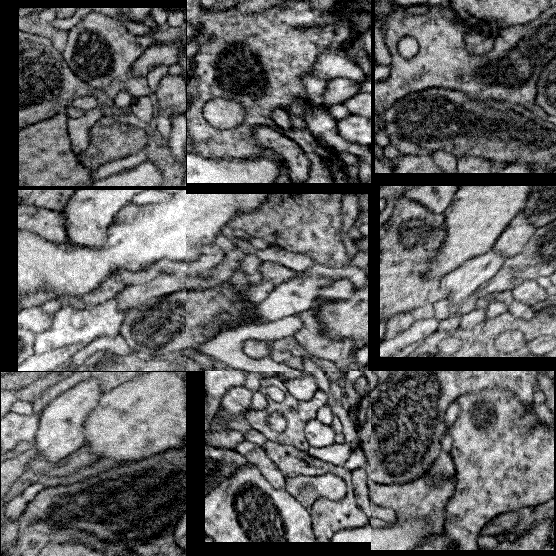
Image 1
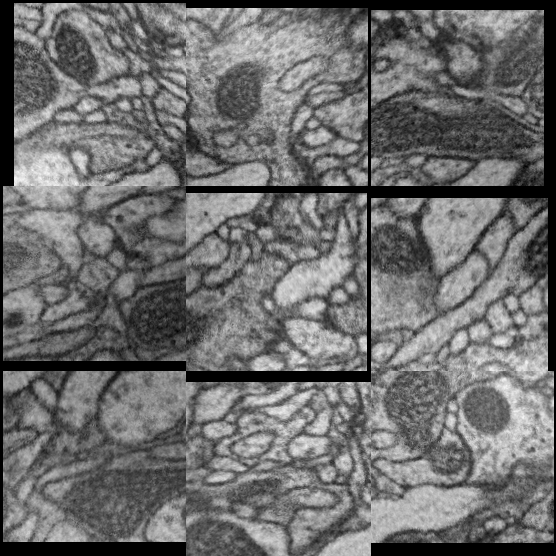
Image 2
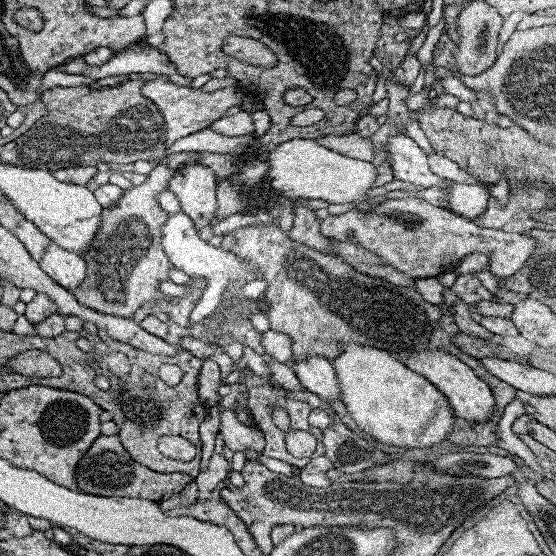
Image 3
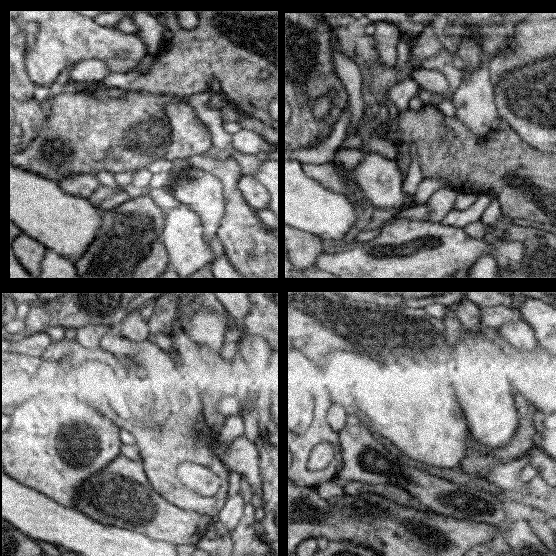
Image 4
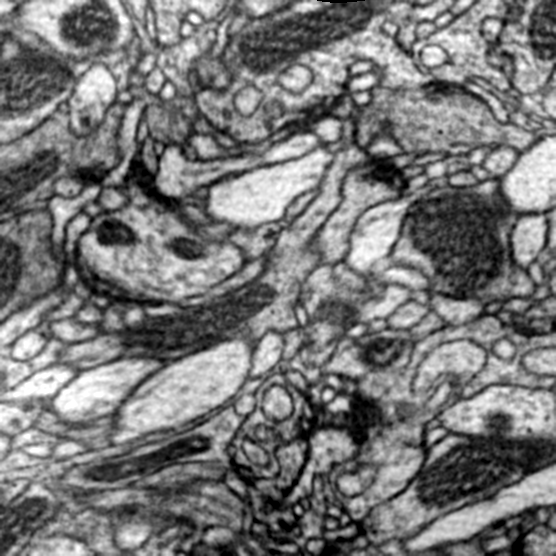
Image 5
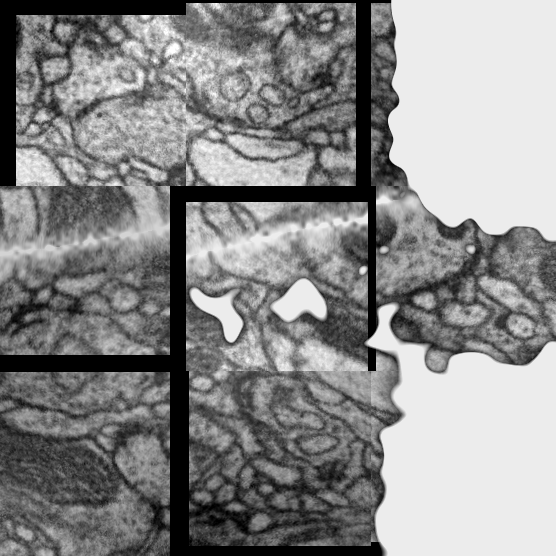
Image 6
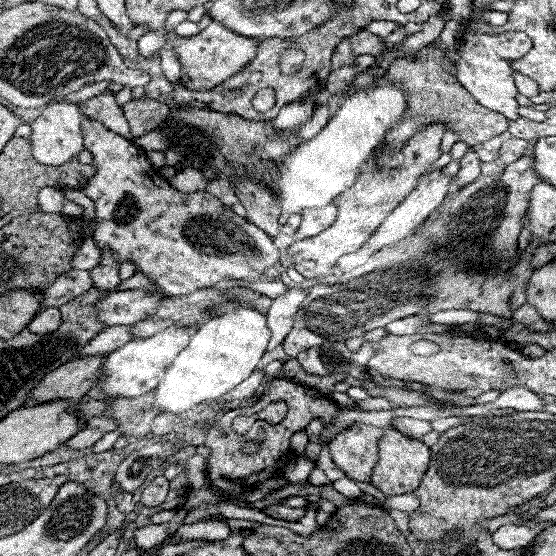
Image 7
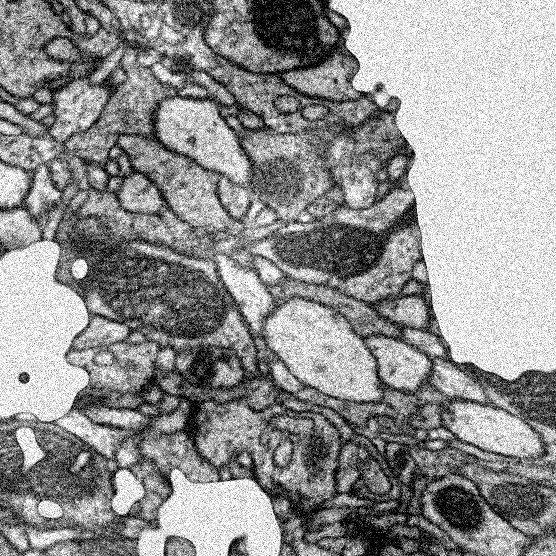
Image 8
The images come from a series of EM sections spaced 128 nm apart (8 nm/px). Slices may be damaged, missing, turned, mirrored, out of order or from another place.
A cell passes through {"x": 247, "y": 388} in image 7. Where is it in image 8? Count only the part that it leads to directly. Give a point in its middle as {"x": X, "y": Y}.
{"x": 279, "y": 372}

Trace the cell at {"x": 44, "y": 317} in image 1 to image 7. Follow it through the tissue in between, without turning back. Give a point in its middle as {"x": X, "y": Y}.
{"x": 126, "y": 308}

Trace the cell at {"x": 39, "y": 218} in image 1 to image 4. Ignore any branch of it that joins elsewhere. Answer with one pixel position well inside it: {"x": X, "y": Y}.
{"x": 440, "y": 256}

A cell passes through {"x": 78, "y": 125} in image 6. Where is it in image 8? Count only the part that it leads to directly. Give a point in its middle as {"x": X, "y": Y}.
{"x": 132, "y": 106}

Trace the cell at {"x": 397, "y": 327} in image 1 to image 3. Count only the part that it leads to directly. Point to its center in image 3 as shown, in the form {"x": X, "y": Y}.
{"x": 153, "y": 325}

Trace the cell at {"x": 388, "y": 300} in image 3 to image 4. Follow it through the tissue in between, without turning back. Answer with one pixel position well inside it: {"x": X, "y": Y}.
{"x": 300, "y": 314}

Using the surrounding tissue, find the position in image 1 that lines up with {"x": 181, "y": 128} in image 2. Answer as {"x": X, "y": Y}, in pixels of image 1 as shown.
{"x": 178, "y": 115}

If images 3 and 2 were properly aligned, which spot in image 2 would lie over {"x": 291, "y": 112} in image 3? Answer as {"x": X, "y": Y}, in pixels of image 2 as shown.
{"x": 266, "y": 134}

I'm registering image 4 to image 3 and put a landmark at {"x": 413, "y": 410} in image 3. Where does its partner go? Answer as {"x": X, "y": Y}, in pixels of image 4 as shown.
{"x": 440, "y": 426}

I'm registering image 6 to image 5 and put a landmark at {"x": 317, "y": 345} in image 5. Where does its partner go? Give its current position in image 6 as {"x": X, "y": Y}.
{"x": 239, "y": 354}

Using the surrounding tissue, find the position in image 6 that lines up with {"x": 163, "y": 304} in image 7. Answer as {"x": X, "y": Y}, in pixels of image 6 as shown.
{"x": 411, "y": 313}

